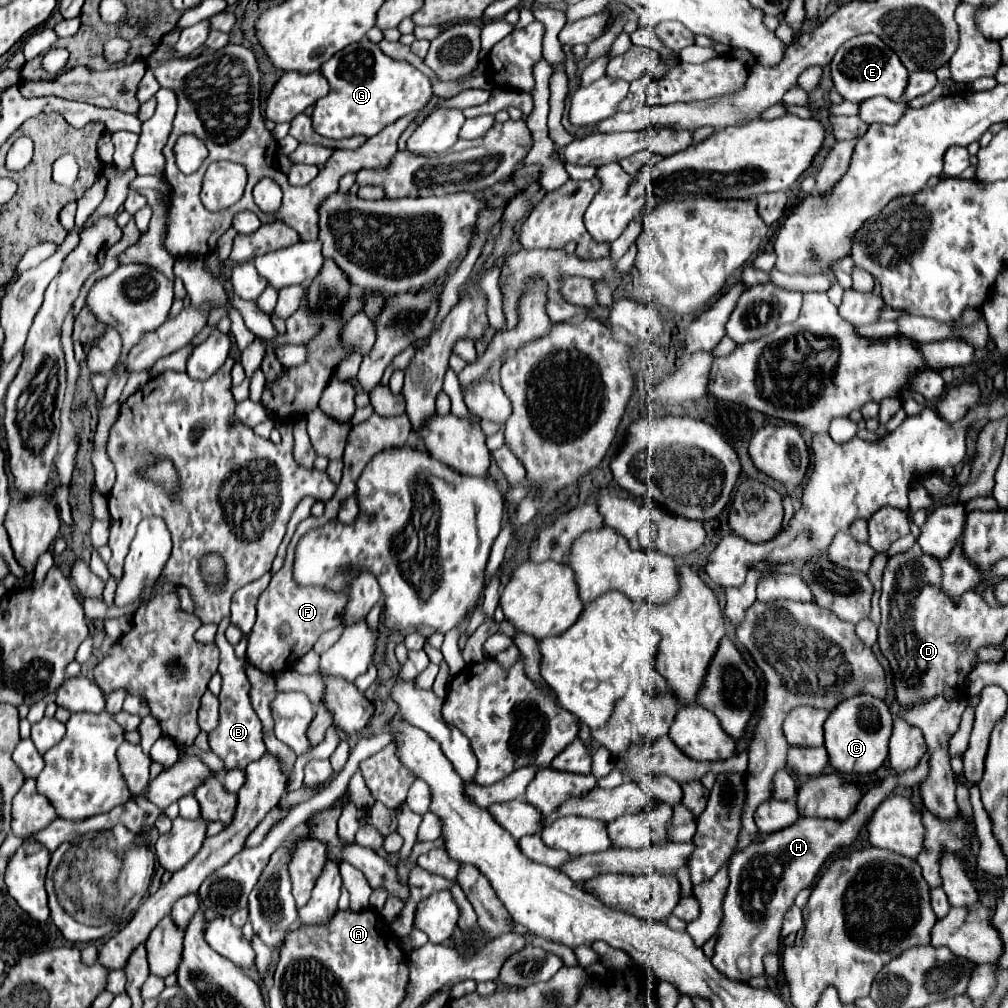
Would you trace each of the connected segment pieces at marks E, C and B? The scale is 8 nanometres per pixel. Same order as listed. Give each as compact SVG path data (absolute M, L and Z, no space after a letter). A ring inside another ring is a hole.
M856 35L846 41L834 55L830 63L830 75L836 91L846 99L860 103L864 99L882 95L890 101L900 101L908 85L908 69L902 65L898 55L876 35Z
M860 693L842 701L824 723L826 749L830 765L840 773L872 773L888 757L888 739L892 735L892 713L882 699Z
M228 617L218 625L216 633L216 645L220 649L220 667L218 673L222 675L222 691L218 695L220 699L220 717L218 727L208 735L208 743L212 739L212 751L224 759L226 769L246 769L252 761L258 761L266 753L266 745L262 741L262 725L256 717L250 701L248 701L248 675L246 675L246 663L244 659L238 659L234 655L234 647L226 641L224 631L228 627Z

